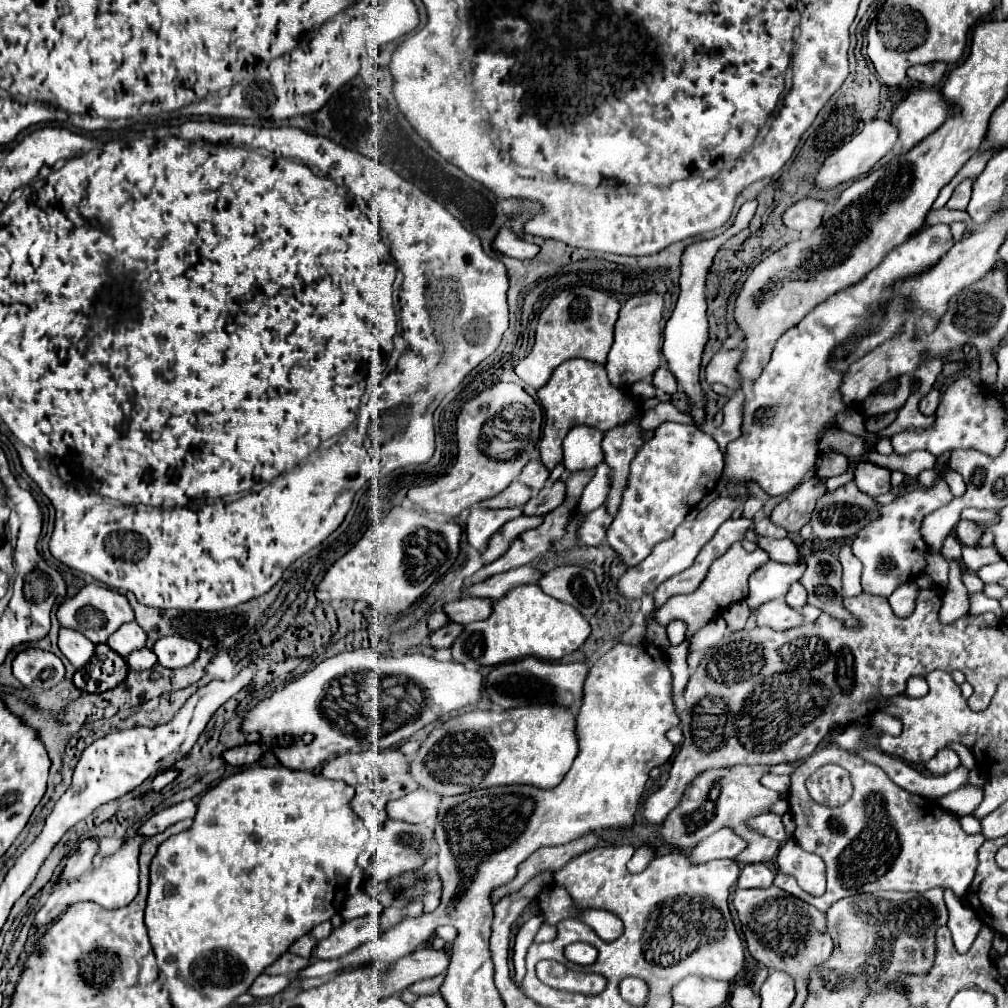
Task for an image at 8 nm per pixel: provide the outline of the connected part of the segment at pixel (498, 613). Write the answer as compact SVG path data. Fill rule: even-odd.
M537 583L519 585L493 603L493 613L485 621L465 625L451 645L453 659L459 663L477 661L481 665L501 665L503 661L537 657L545 661L561 659L577 651L589 637L587 619L573 607L565 605L541 591Z

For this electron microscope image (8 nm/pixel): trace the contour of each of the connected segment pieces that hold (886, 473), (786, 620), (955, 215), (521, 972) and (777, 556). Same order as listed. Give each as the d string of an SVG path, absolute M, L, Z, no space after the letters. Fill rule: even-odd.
M861 461L853 467L853 475L855 475L857 487L871 497L883 495L891 489L891 483L889 483L891 471L887 467L881 467L869 461Z
M767 601L755 609L757 625L767 625L771 629L793 629L803 623L799 611L791 609L785 601Z
M943 207L943 209L933 209L933 211L929 211L929 215L927 215L927 219L925 219L925 223L927 225L937 225L937 223L947 223L947 225L951 225L953 221L969 221L969 215L965 213L965 211L951 211L951 209L947 209L947 207Z
M537 913L535 917L531 917L527 923L521 925L517 937L515 937L515 945L513 945L513 965L515 965L515 981L521 983L521 979L525 977L525 953L529 949L529 945L533 943L533 937L537 933L537 929L543 923L543 913Z
M757 535L757 545L769 553L771 559L781 561L781 563L795 563L799 559L797 545L785 537L785 539L771 539L771 537L759 537Z

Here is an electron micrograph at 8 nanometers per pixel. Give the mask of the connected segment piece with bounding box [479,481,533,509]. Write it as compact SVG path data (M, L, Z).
M513 481L505 491L501 491L499 495L491 497L491 499L485 499L481 501L479 505L485 507L485 509L499 509L499 507L523 507L529 499L531 499L533 491L519 483L519 481Z

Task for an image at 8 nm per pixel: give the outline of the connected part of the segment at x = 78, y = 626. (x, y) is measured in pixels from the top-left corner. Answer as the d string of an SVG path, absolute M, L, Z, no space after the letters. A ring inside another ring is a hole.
M85 585L75 597L65 599L59 605L57 619L59 619L61 627L75 629L75 631L83 633L89 641L99 645L99 643L107 643L109 635L113 631L117 631L123 623L133 621L133 609L129 607L127 599L121 593L107 589L107 587L99 587L99 585Z

